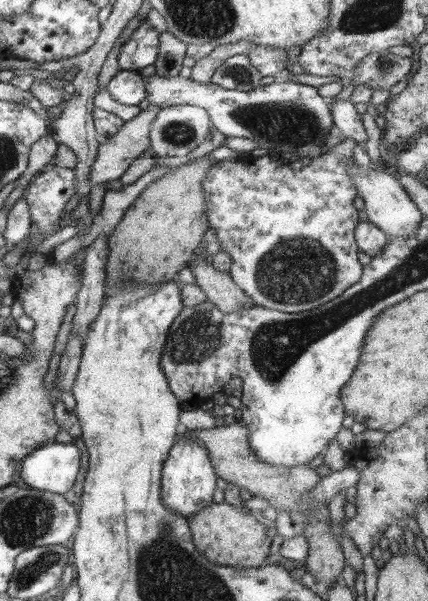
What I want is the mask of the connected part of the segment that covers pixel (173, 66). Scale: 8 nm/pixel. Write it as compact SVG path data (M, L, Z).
M168 30L162 32L160 52L154 63L156 74L164 78L177 77L183 68L184 58L187 56L187 45Z

